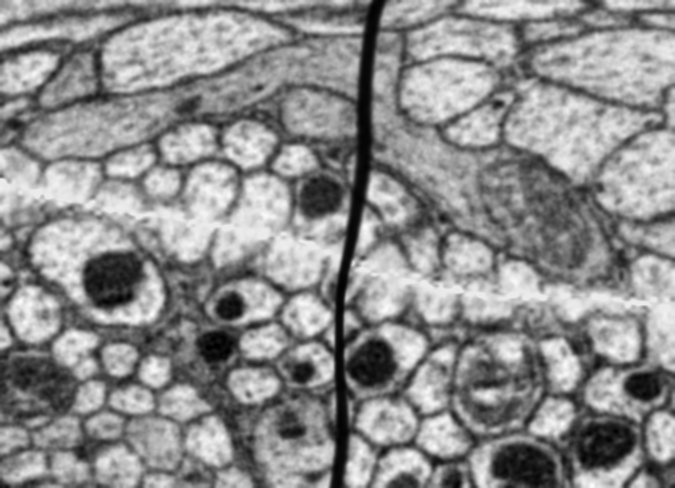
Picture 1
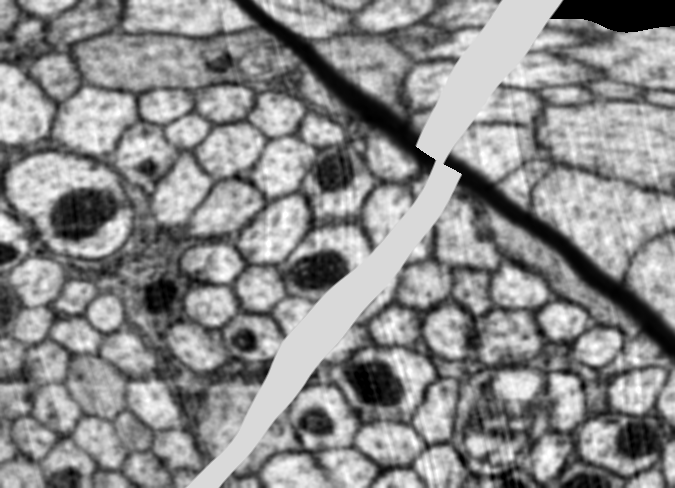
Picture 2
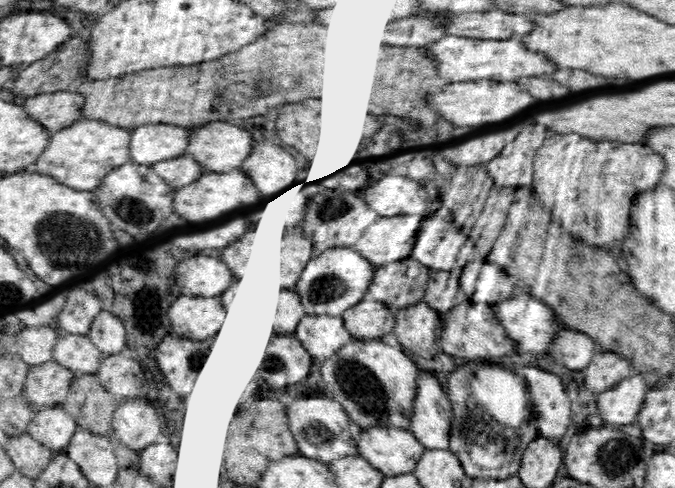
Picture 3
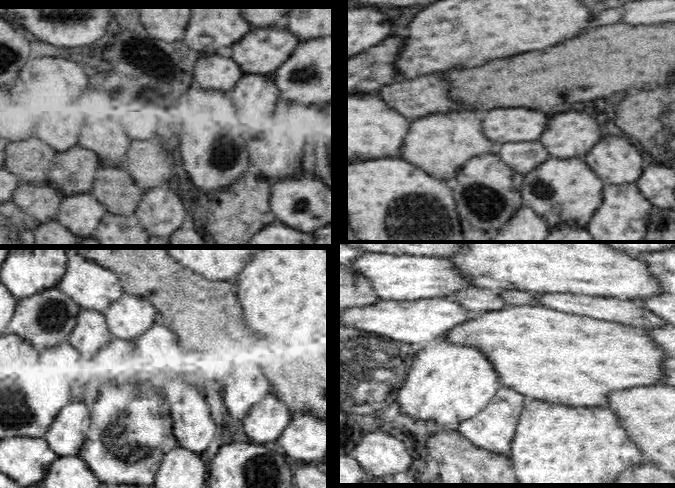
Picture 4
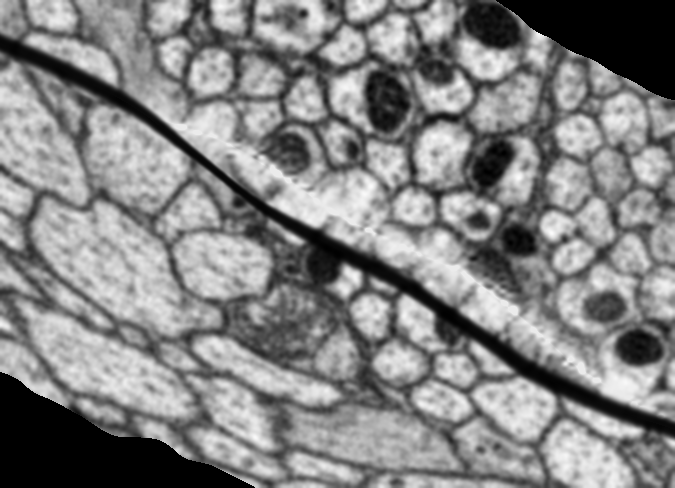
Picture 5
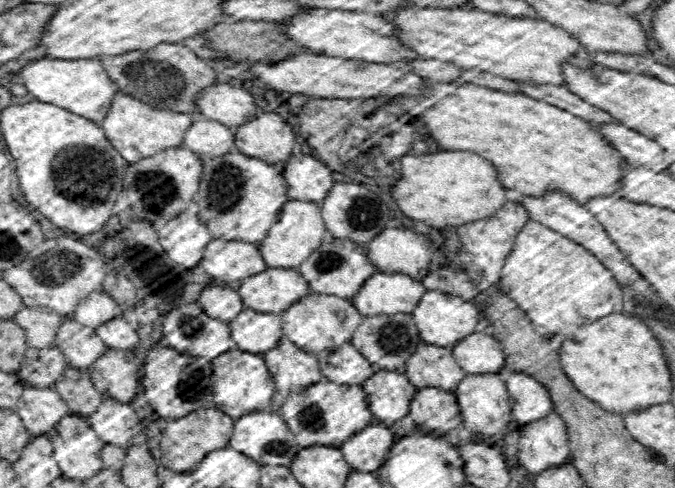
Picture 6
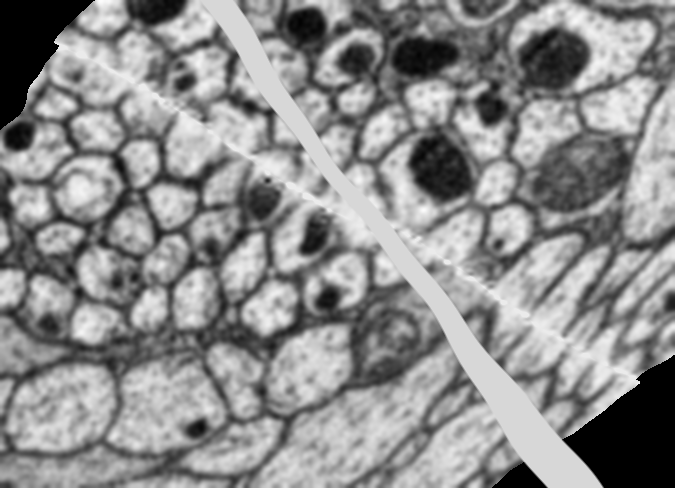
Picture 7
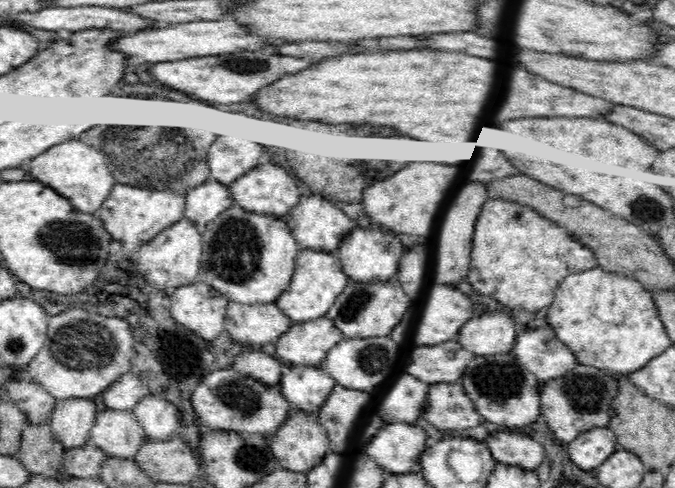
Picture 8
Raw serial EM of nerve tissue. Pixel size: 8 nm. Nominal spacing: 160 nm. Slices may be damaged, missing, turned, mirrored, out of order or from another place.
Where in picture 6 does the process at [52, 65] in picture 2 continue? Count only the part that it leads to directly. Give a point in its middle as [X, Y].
[168, 76]

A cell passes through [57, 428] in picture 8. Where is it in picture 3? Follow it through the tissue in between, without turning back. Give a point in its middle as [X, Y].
[34, 345]

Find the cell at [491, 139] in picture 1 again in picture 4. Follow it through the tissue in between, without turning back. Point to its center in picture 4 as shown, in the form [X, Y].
[494, 430]

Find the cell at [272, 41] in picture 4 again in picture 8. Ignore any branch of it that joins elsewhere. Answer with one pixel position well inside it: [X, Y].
[305, 344]

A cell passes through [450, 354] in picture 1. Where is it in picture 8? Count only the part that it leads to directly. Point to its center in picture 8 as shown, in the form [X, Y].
[395, 448]

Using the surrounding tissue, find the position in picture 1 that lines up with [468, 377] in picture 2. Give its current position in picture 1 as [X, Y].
[459, 355]

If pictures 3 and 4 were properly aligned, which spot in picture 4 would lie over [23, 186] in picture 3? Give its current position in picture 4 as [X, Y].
[380, 171]

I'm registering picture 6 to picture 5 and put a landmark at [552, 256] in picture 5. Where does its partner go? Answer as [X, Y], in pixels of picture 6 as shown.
[113, 297]

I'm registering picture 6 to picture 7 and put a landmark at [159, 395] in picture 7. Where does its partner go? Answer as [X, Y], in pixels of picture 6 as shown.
[544, 301]

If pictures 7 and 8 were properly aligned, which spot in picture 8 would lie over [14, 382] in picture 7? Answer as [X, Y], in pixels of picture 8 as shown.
[638, 365]

